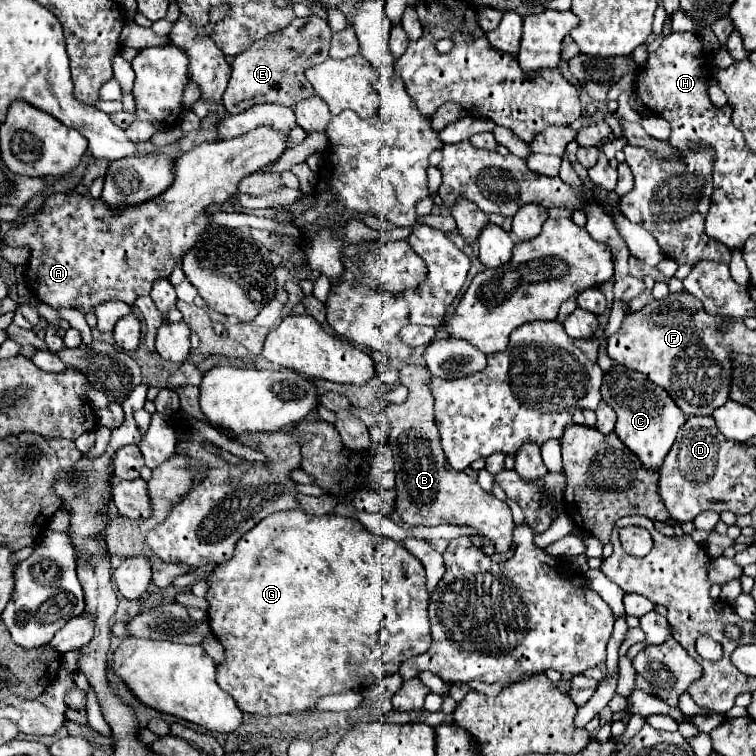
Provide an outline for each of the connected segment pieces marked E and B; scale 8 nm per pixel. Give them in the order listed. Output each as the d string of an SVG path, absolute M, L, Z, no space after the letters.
M318 16L310 18L296 18L290 26L280 32L268 34L266 38L252 44L246 52L238 54L232 64L232 76L228 88L222 96L222 104L226 106L228 114L240 114L254 104L282 104L294 108L294 104L314 96L314 88L306 80L306 68L320 64L328 58L332 30L326 20Z
M404 366L400 382L408 388L408 398L402 404L388 404L384 416L390 420L392 430L388 444L396 458L396 512L408 526L440 526L464 524L472 526L494 544L494 552L508 552L512 546L512 512L506 502L488 494L464 472L456 472L446 464L438 444L436 426L432 420L432 396L428 394L430 370L422 366Z

